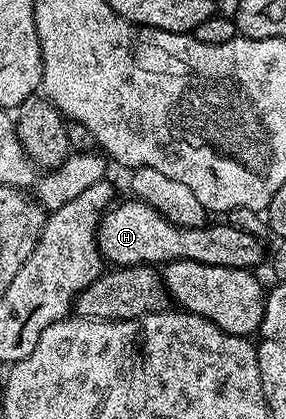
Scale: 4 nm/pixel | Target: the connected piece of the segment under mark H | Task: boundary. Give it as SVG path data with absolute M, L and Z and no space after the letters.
M138 198L126 199L123 201L120 199L114 206L108 208L99 220L99 231L97 233L99 252L108 265L121 268L128 268L131 264L166 266L173 260L192 260L193 262L205 262L209 266L229 266L230 268L255 270L258 269L257 266L262 260L264 263L264 241L237 226L226 222L220 222L220 224L211 222L201 228L177 226L173 222L169 222L169 218L162 216L157 209L149 206L144 200Z

